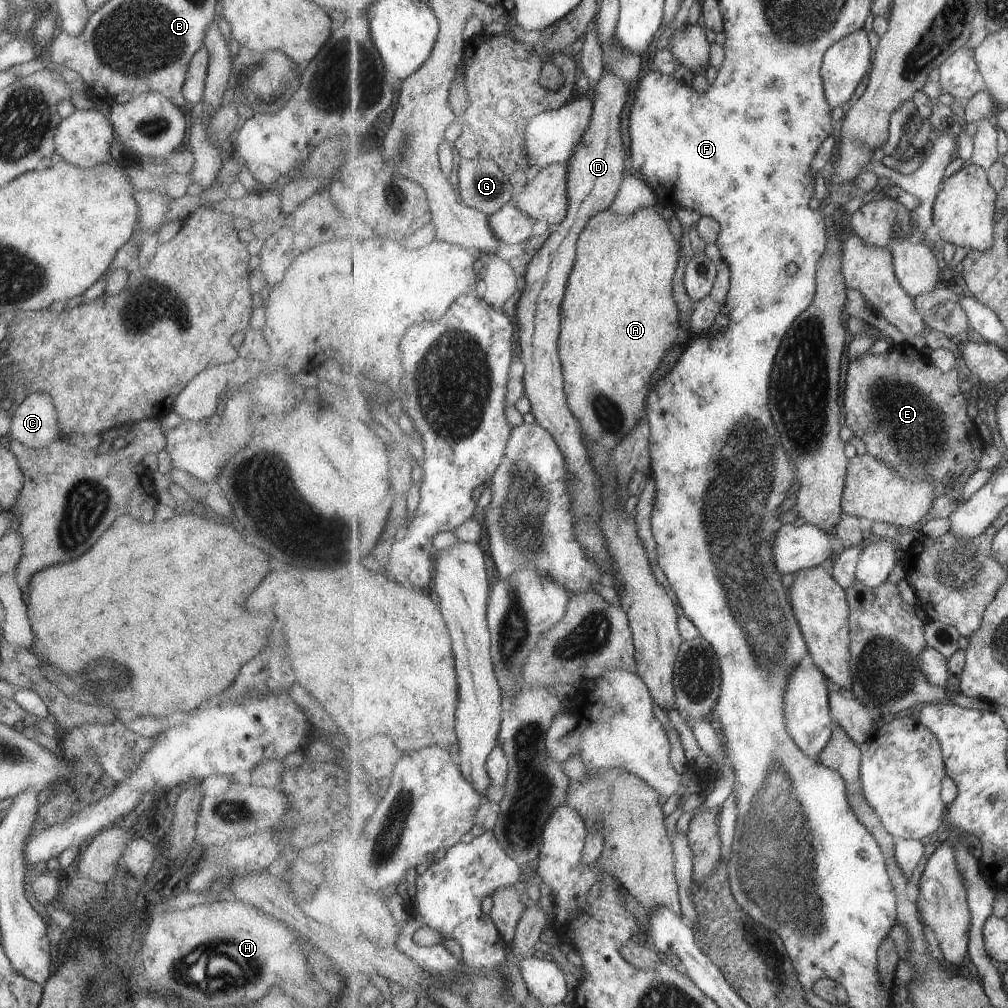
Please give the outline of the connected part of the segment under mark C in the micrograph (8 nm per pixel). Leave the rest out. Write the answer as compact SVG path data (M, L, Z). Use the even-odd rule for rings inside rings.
M43 392L29 394L11 411L9 438L30 448L49 446L61 437L51 398Z

